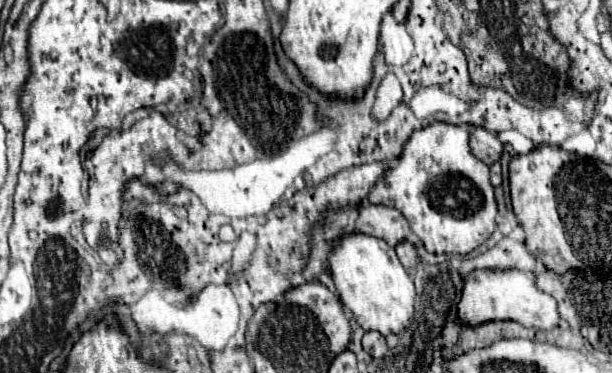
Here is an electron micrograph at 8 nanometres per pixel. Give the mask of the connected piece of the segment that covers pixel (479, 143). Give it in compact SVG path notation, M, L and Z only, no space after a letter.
M474 128L472 134L470 134L470 148L472 148L472 154L478 160L482 160L484 164L492 166L494 162L500 160L504 146L498 140L498 136L488 132L486 128Z

